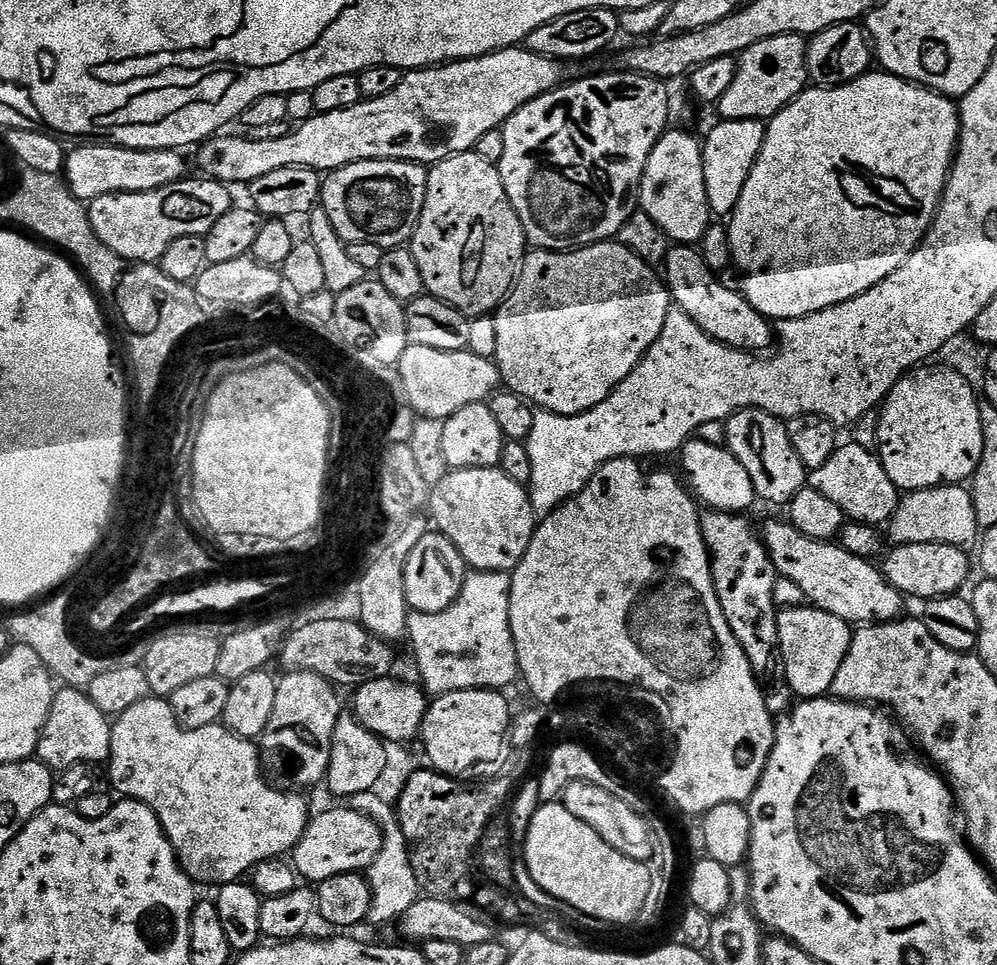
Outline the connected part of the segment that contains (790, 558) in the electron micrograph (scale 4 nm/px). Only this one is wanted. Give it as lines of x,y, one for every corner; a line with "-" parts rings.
772,520
762,528
762,539
777,573
783,579
785,576
808,599
805,601
809,605
826,610
853,626
867,626
885,620
901,619
903,612
900,611
906,603
905,597
884,577
883,571
873,561
854,558
854,554
840,547
839,543
806,538
806,534
802,534
790,522
784,521
783,524
780,520

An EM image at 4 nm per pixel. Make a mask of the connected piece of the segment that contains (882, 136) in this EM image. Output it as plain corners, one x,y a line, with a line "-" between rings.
869,70
865,76
859,76
849,84
840,84
837,88
812,86
801,92
799,98
791,100
779,114
767,121
762,150
754,162
754,170
750,170
750,178
746,178
746,186
742,186
742,198
738,198
738,206
726,224
735,267
740,267
748,275
742,294
750,306
772,322
802,318
818,310
838,306
850,298
858,298
858,294
878,286
878,282
894,274
894,270
910,258
912,251
920,247
932,219
936,217
959,139
960,114
949,97
883,70

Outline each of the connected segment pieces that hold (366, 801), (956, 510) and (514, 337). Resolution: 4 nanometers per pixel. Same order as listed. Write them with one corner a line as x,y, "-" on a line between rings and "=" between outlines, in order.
373,790
366,794
354,794
347,797
347,807
353,808
355,812
361,812
364,816
370,816
384,830
384,845
378,854
378,858
374,858
374,862
366,869
366,879
368,885
372,887
372,905
368,911
367,923
371,924
388,924
399,921
400,917
406,914
406,910
410,910
410,906
414,906
414,902
421,899
422,891
420,892
420,884
422,885
421,877
418,875
418,869
414,863
413,853
410,851
408,840
404,837
404,832
400,829
400,822
396,819
396,814
391,803
387,804
382,797
379,796
379,791
=
946,484
938,488
923,488
917,492
910,492
900,497
900,504
896,508
890,523
887,525
886,532
890,537
891,543
897,544
949,544
967,549
968,544
975,545
978,540
978,533
981,526
976,521
974,514
974,502
972,501
971,491
967,487
955,484
=
619,242
590,244
586,248
577,248
570,252
529,251
525,255
512,291
509,292
503,304
494,313
498,326
498,350
494,359
496,368
500,371
503,387
507,391
518,394
537,409
554,414
577,416
596,408
598,402
605,400
635,370
640,359
650,350
650,346
654,346
658,334
662,334
662,325
666,323
666,314
674,307
674,301
668,291
667,283
661,277
659,280
656,277
656,272
657,269
653,265
647,264
645,260
623,248

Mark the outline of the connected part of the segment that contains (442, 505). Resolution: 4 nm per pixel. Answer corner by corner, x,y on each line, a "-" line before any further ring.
498,466
495,468
458,468
449,470
442,482
430,488
430,515
435,531
441,532
462,554
464,563
469,569
478,572
512,573
522,562
526,550
536,533
538,517
532,509
528,497
528,489
523,484
514,482
510,474
506,474

